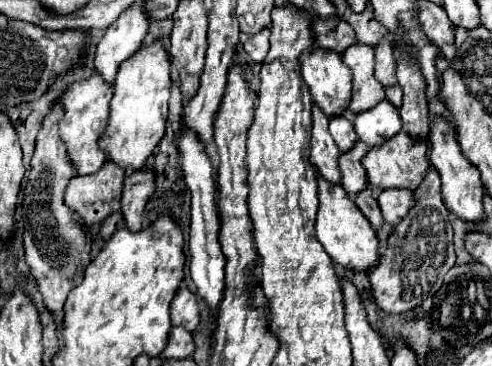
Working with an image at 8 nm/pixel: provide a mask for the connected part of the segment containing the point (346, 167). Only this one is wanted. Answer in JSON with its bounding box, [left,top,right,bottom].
[339,141,369,199]

